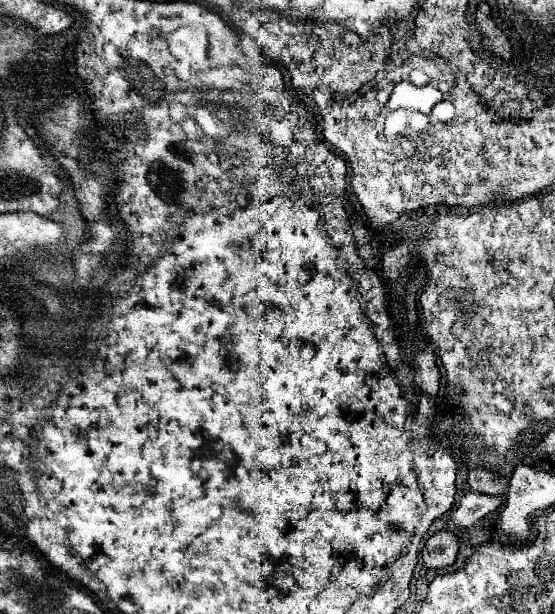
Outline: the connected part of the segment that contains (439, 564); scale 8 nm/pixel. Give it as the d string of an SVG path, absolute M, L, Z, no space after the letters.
M450 531L434 533L422 551L422 563L426 569L442 569L456 561L458 539Z

